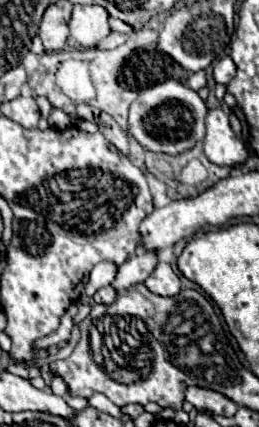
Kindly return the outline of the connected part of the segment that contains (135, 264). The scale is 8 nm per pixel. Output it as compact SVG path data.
M139 252L137 256L131 256L127 262L123 262L123 266L119 266L117 278L113 280L115 290L123 290L123 288L131 288L139 282L145 282L151 272L157 266L157 252Z

